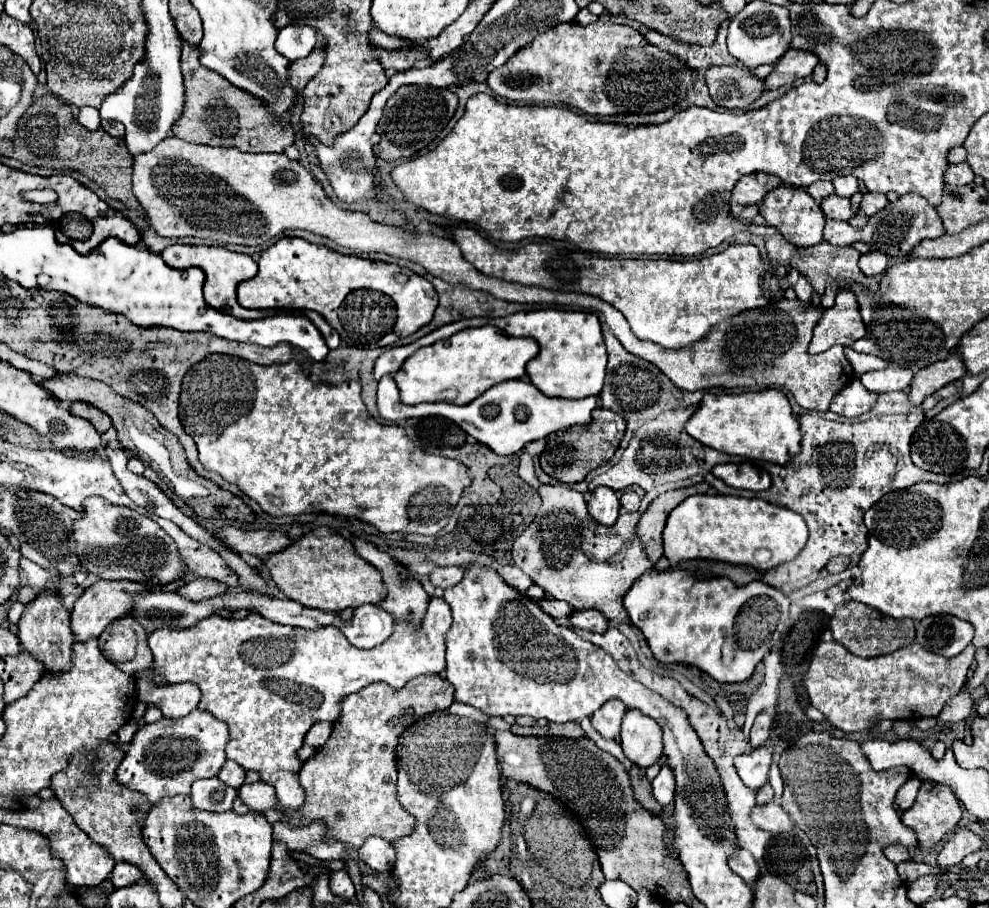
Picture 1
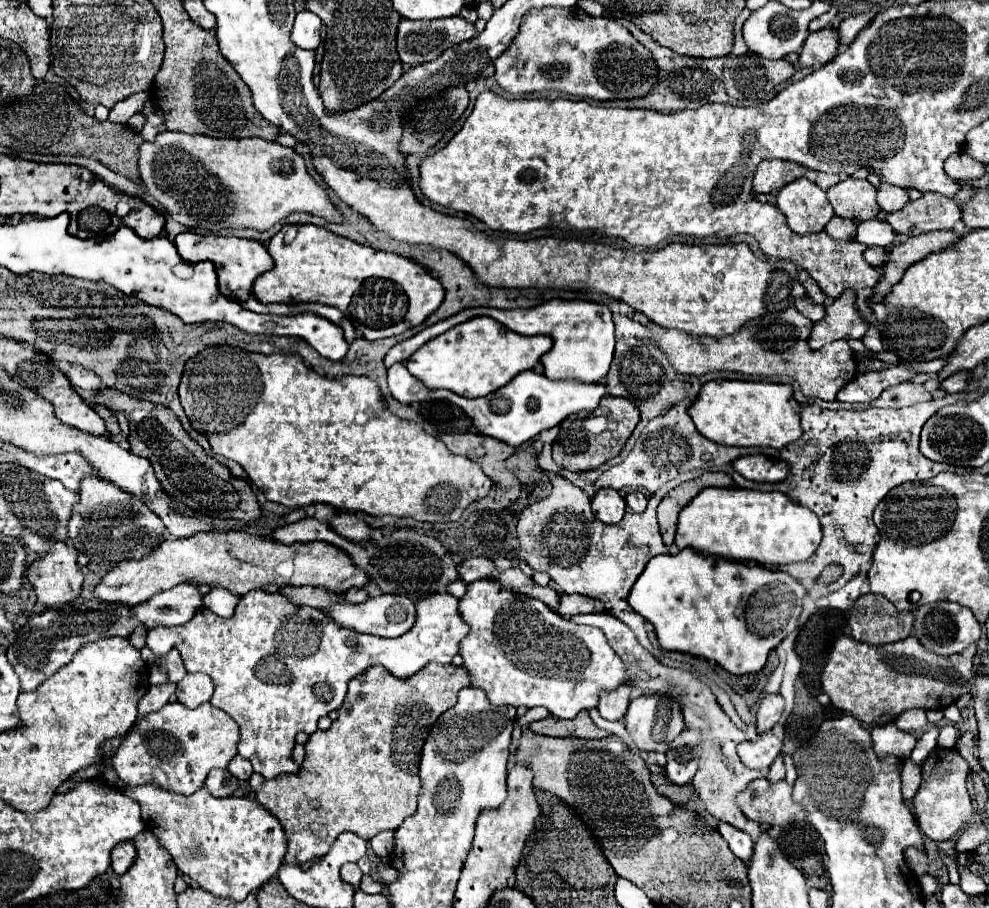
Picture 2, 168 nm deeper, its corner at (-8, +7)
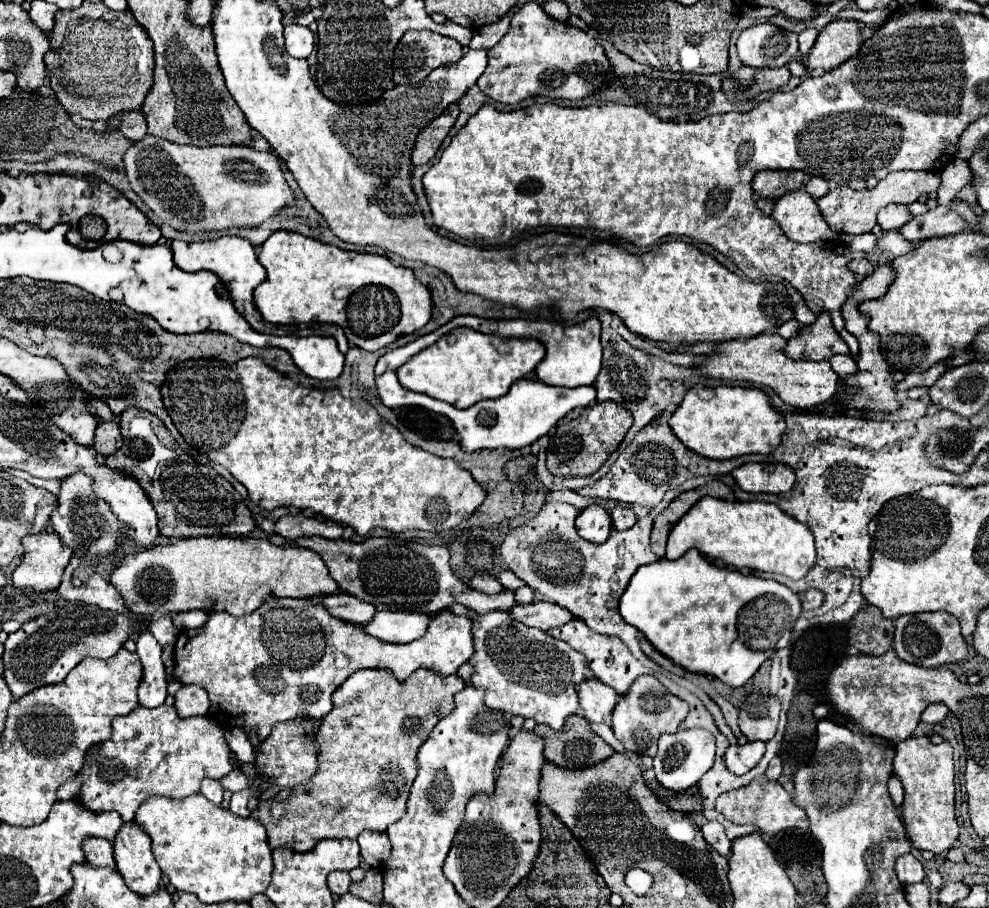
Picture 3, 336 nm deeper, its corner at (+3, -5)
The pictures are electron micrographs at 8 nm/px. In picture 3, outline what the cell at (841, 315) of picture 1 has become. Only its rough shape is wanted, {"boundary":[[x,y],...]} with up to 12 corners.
{"boundary":[[821,312],[811,326],[787,340],[795,360],[829,360],[849,354],[831,316]]}

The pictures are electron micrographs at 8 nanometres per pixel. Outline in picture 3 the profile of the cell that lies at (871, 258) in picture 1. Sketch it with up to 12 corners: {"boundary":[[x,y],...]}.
{"boundary":[[851,260],[849,270],[869,276],[875,268],[869,260]]}

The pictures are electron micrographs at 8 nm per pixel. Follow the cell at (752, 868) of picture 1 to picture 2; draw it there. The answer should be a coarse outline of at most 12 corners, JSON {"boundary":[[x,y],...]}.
{"boundary":[[730,824],[718,826],[722,838],[744,864],[754,854],[754,842],[746,832]]}

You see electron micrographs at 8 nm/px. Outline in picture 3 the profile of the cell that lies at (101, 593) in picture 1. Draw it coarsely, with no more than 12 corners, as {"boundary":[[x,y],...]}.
{"boundary":[[185,538],[111,574],[139,616],[333,594],[321,556]]}

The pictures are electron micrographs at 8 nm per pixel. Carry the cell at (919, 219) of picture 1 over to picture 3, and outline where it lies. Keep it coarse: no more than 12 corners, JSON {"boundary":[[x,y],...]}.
{"boundary":[[937,206],[901,228],[907,240],[957,234],[969,228],[963,216]]}

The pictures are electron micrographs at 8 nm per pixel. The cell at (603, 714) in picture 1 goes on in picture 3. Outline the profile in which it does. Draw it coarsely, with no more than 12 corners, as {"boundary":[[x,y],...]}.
{"boundary":[[597,678],[579,682],[583,716],[601,724],[617,704],[617,692]]}

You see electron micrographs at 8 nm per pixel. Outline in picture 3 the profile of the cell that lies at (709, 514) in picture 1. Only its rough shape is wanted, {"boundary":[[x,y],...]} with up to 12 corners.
{"boundary":[[701,498],[673,526],[667,560],[803,578],[811,530],[769,502]]}

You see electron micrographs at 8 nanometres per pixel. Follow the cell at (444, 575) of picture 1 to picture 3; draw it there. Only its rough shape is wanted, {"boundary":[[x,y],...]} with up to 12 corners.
{"boundary":[[475,576],[469,586],[485,594],[499,594],[505,588],[493,576]]}

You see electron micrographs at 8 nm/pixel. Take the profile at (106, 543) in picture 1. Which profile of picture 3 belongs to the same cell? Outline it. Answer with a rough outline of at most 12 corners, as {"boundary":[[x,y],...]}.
{"boundary":[[85,472],[61,480],[53,530],[77,556],[115,554],[125,528]]}

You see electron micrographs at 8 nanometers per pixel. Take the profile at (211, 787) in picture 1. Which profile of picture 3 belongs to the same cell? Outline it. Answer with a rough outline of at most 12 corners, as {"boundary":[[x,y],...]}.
{"boundary":[[205,778],[201,794],[213,804],[221,804],[221,784]]}

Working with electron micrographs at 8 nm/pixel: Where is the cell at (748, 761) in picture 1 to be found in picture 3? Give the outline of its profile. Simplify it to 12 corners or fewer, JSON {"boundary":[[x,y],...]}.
{"boundary":[[765,742],[729,746],[725,764],[747,774],[765,754]]}

